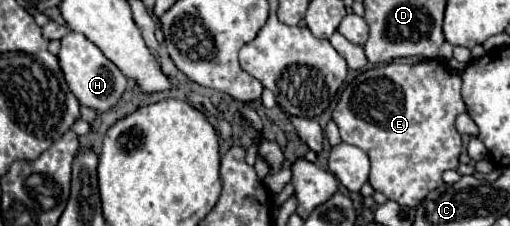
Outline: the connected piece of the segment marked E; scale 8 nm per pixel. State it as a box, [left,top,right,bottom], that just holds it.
[332,59,466,207]

